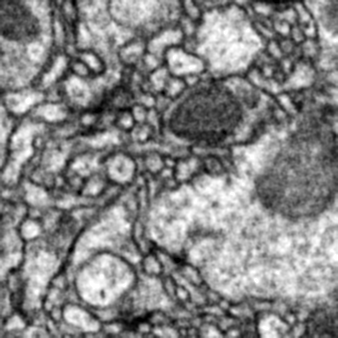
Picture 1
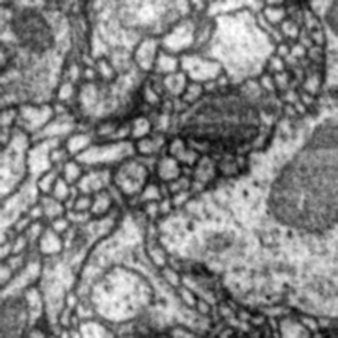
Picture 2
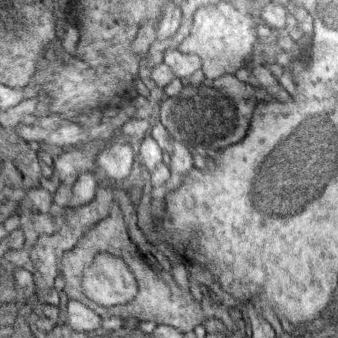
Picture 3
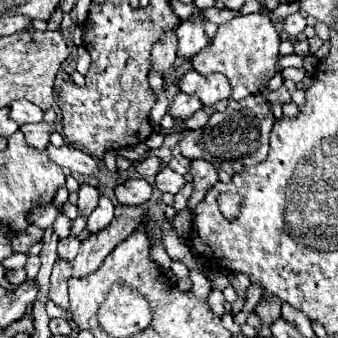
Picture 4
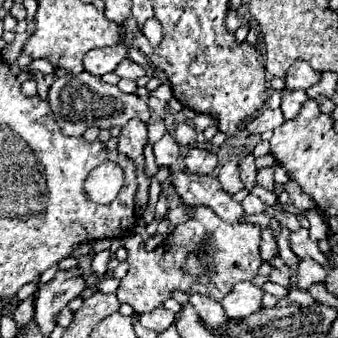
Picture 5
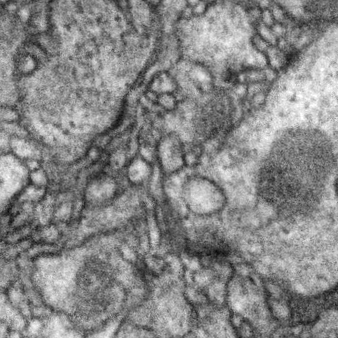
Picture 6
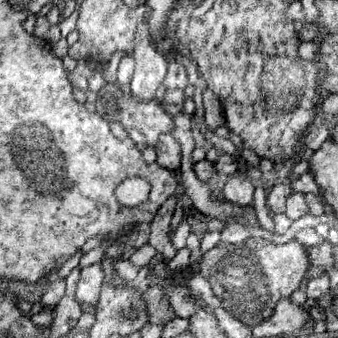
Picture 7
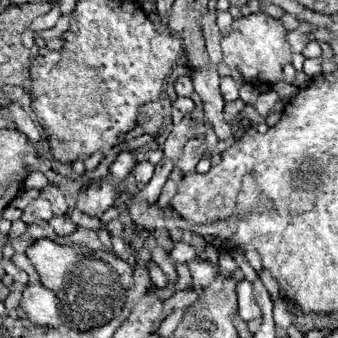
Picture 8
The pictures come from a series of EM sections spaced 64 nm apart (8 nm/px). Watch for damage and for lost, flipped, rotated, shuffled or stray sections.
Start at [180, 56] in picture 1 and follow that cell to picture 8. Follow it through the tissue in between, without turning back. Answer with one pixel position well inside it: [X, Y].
[229, 87]

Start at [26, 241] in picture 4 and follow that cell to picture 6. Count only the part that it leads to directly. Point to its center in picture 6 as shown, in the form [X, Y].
[3, 222]

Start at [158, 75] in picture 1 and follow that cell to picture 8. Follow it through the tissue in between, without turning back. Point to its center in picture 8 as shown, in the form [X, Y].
[183, 86]

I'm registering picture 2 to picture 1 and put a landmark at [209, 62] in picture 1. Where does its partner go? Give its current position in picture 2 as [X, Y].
[224, 66]

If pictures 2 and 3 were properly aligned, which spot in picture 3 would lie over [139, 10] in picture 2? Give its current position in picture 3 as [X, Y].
[134, 9]

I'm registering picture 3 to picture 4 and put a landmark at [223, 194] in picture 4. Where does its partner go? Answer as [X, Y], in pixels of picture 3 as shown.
[197, 181]

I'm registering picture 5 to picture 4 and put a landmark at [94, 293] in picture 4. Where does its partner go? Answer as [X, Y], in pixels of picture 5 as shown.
[229, 245]

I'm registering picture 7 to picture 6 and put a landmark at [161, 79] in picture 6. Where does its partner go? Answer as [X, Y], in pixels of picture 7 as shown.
[175, 72]

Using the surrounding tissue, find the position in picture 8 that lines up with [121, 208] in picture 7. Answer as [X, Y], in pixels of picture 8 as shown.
[225, 221]

